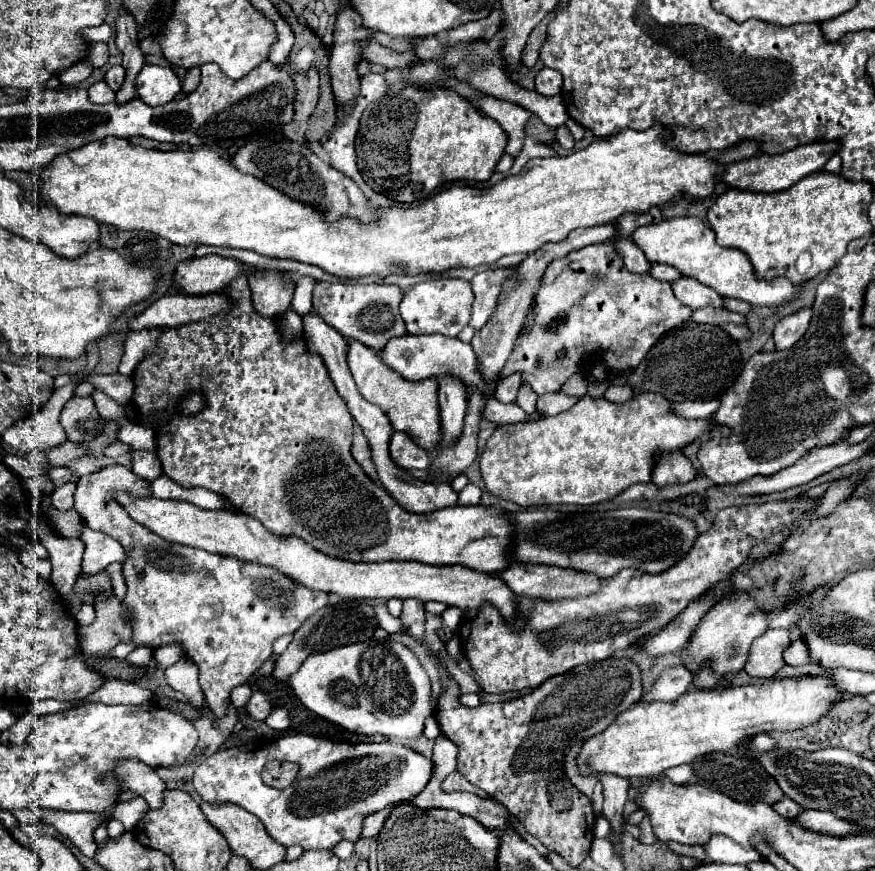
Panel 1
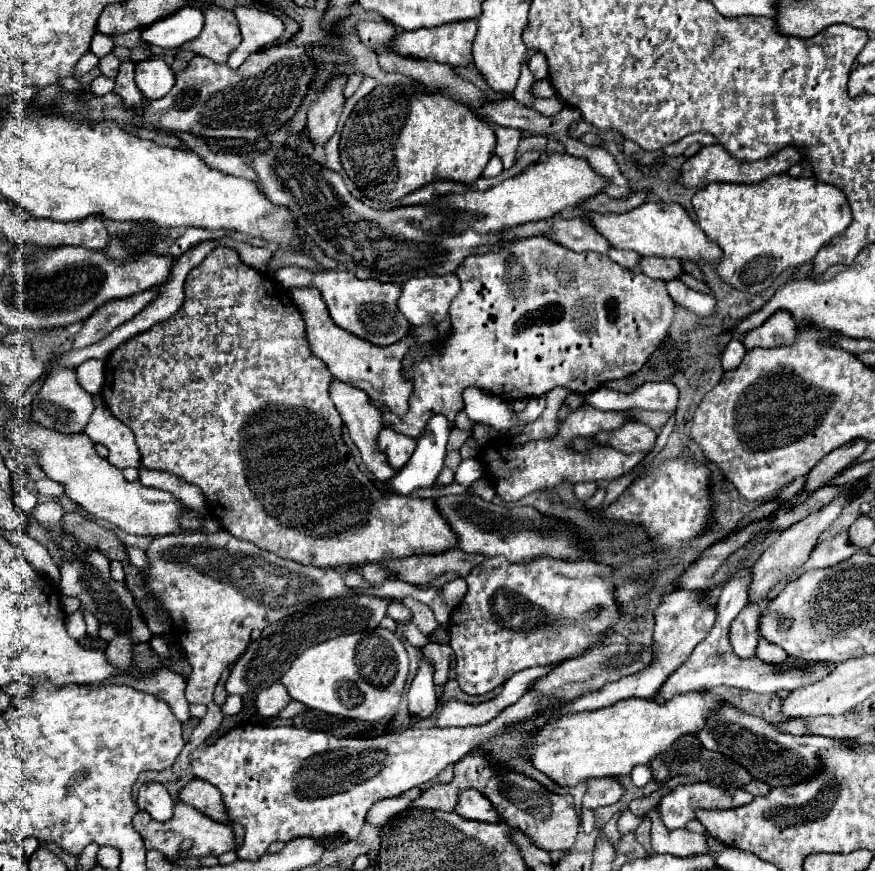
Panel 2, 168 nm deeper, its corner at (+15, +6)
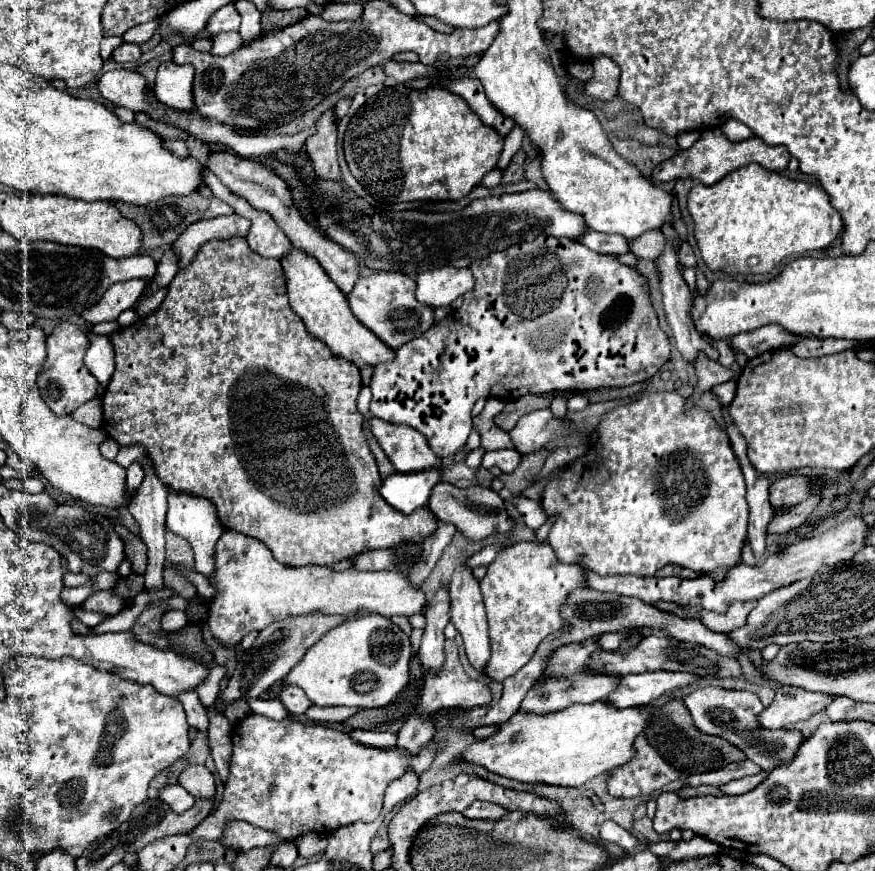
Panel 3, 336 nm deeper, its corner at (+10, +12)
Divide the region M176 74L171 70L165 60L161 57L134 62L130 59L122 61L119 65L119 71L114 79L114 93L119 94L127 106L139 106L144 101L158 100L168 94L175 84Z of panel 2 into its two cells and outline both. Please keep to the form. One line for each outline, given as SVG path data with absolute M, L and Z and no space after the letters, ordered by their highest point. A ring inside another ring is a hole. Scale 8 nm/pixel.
M161 57L135 62L135 84L145 101L164 97L175 81L176 74Z
M127 59L119 65L119 71L114 79L114 93L119 94L127 106L139 106L145 101L135 84L135 62Z

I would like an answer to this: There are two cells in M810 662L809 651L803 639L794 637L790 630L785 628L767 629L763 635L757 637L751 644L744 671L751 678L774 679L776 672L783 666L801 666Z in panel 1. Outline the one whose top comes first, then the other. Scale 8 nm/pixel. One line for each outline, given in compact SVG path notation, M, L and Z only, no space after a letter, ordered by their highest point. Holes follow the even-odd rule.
M785 628L767 629L751 644L744 671L751 678L774 679L784 664L783 651L793 639L793 634Z
M793 637L787 649L783 651L784 664L788 666L801 666L810 662L809 651L803 639Z

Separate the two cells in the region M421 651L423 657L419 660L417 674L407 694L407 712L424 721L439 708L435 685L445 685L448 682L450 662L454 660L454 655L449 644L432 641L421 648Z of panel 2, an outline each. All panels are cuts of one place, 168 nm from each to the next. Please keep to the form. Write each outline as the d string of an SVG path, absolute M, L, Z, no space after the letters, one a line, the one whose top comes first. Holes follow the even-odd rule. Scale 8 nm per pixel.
M432 642L421 648L423 657L431 661L434 685L445 685L448 682L450 662L454 660L452 647L449 644Z
M426 657L419 660L417 674L412 680L410 690L408 690L407 712L412 716L421 717L422 721L434 714L439 708L440 702L436 696L436 687L433 681L433 670L431 661Z

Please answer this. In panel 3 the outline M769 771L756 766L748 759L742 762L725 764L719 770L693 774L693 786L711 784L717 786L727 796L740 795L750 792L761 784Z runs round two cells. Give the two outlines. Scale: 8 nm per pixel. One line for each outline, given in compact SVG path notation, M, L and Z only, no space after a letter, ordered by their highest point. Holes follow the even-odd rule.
M748 759L742 762L734 762L725 764L719 770L703 772L703 774L693 774L693 786L701 786L701 784L711 784L711 786L723 786L744 776L757 774L761 768L756 766L754 762Z
M761 769L761 771L757 774L731 780L728 784L720 786L720 790L727 796L745 794L757 787L758 784L761 784L768 774L769 771Z

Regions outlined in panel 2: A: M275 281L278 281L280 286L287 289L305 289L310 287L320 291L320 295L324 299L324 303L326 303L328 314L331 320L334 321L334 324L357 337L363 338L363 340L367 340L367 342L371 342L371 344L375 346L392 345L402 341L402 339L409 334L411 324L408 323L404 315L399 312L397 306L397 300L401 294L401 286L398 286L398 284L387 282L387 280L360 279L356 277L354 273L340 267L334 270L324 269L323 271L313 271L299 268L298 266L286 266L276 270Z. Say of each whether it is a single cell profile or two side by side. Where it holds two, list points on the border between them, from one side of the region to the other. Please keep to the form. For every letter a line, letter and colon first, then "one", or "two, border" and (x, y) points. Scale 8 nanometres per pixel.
A: one

